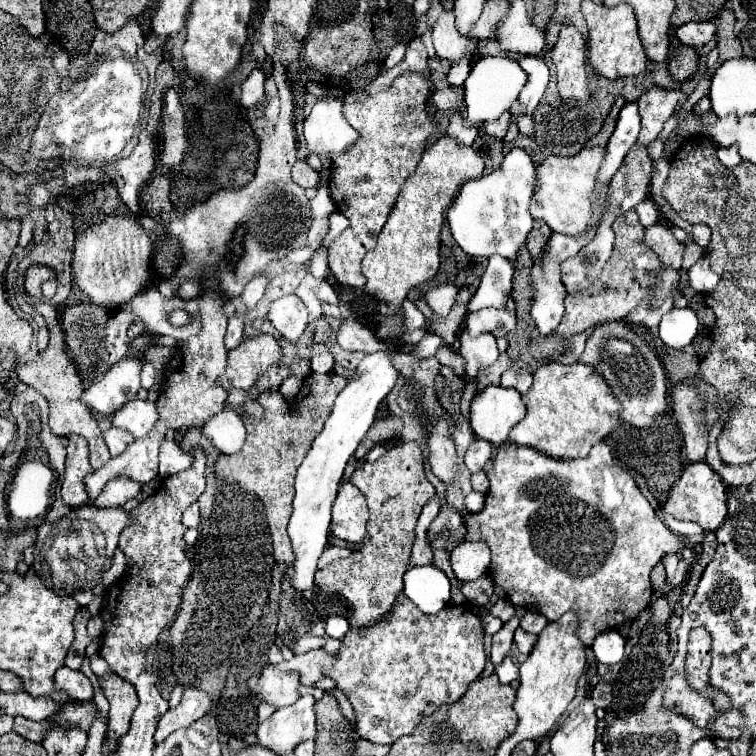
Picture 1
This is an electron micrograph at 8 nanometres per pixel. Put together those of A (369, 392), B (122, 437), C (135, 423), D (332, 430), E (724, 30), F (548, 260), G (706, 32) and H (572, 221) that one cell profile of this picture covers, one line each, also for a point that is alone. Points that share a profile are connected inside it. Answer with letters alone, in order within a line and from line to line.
A D
B
C
E
F
G
H

